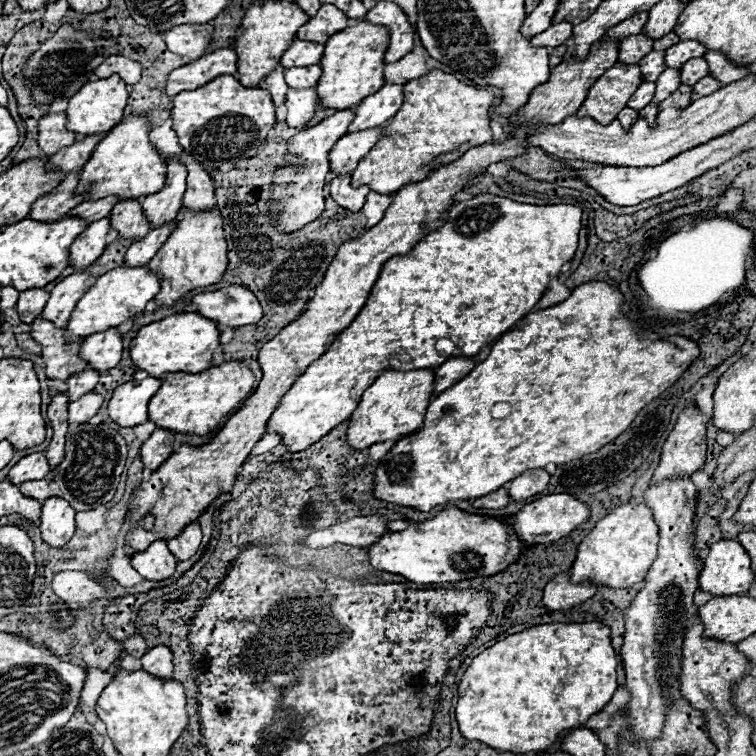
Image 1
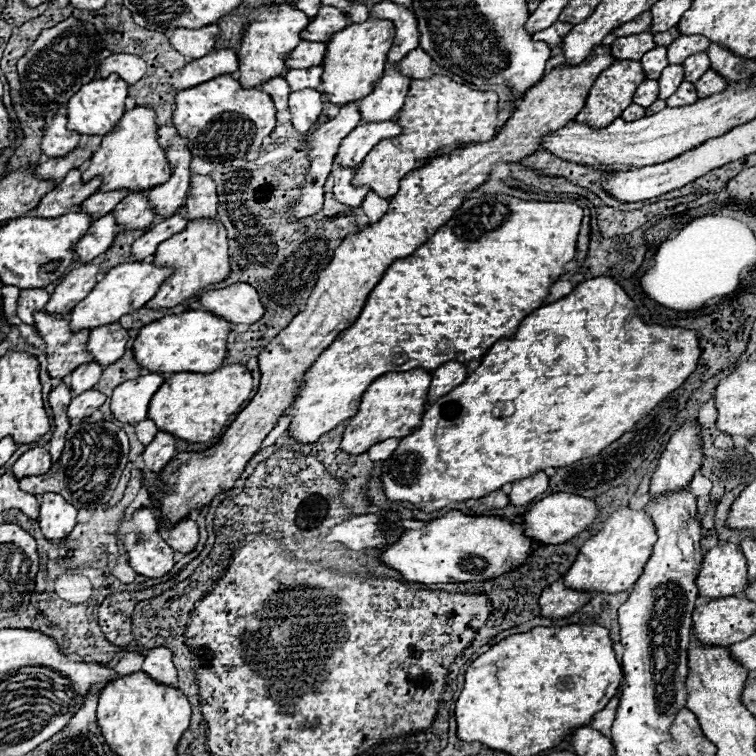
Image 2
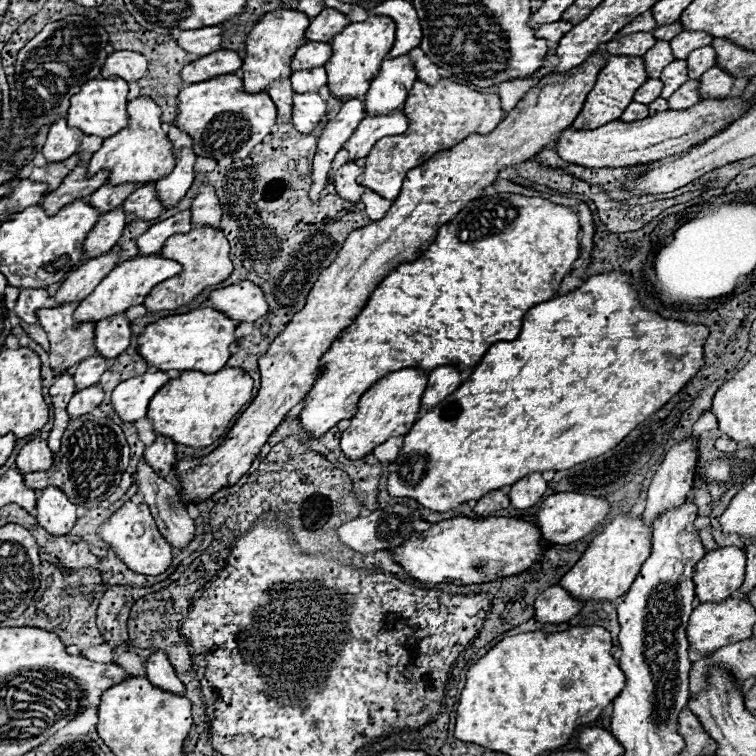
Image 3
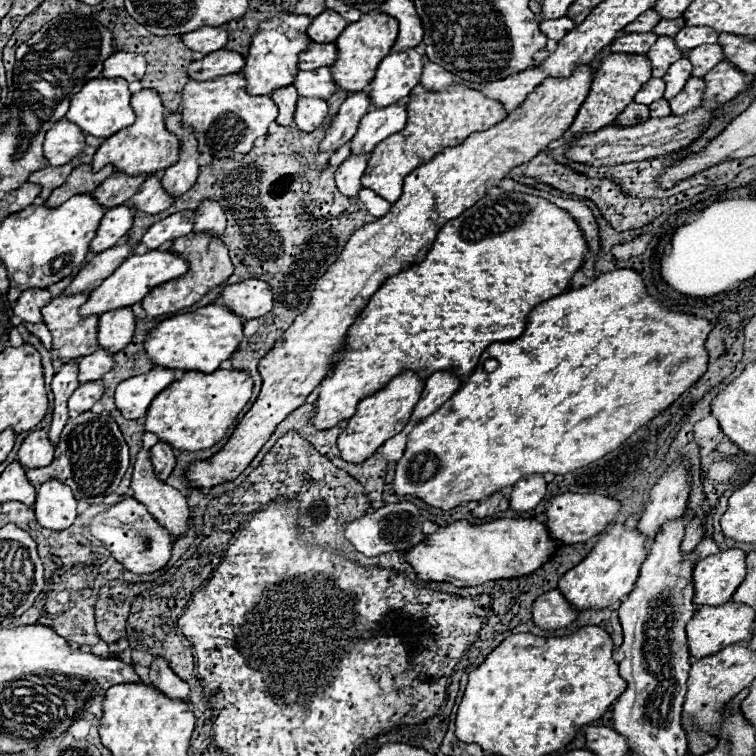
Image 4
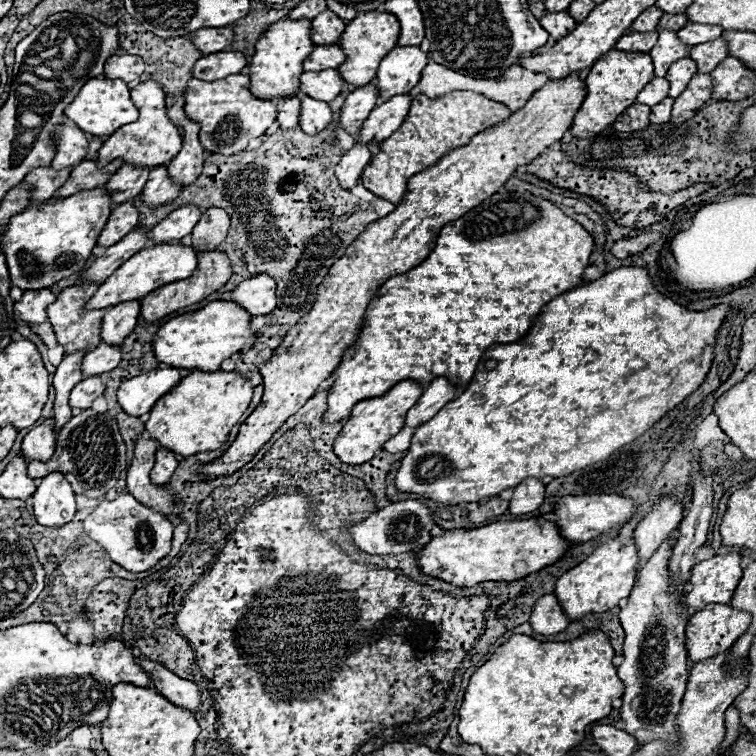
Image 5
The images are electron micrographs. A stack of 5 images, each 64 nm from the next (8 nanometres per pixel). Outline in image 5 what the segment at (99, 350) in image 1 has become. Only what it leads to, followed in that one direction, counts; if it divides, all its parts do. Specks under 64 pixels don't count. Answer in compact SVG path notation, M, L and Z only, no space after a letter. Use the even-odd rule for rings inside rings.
M138 300L108 308L106 316L102 320L102 330L100 330L102 342L110 344L110 346L122 346L124 340L132 334L134 326L136 326L138 310L140 310Z

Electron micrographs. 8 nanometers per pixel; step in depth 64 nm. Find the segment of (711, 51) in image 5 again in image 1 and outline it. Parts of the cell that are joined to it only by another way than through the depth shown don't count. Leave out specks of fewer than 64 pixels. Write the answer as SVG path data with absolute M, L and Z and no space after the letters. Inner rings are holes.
M704 58L688 60L688 64L684 64L680 68L680 78L682 78L682 84L686 84L686 86L694 86L704 76L708 76L708 64Z

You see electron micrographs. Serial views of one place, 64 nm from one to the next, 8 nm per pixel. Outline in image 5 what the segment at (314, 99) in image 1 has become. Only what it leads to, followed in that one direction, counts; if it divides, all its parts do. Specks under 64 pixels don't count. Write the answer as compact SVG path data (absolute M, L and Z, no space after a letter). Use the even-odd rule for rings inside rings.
M302 98L300 104L300 120L298 126L302 132L306 134L316 134L320 130L324 130L332 120L332 112L328 108L328 104L322 104L322 100L310 100L310 98Z

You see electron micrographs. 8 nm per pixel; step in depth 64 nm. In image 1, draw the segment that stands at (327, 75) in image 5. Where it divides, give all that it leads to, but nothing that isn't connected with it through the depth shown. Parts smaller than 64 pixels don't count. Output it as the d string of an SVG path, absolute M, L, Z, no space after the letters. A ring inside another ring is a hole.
M320 66L286 68L284 78L290 88L316 88L318 78L320 78Z

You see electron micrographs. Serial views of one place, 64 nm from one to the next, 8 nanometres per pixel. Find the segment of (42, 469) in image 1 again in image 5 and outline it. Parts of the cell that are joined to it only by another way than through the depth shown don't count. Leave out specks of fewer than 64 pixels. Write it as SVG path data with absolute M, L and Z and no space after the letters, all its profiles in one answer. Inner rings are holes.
M46 420L42 426L36 426L34 430L30 430L24 440L22 440L22 456L26 462L32 460L50 460L50 456L54 454L54 432L52 432L52 420Z

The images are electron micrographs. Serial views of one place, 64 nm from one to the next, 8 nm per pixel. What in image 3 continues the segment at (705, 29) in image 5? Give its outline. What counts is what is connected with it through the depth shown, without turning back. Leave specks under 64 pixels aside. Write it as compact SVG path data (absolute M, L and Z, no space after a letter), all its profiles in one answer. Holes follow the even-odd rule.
M680 32L676 38L670 40L670 48L674 54L674 60L686 60L686 56L692 50L704 48L712 44L712 36L706 32Z

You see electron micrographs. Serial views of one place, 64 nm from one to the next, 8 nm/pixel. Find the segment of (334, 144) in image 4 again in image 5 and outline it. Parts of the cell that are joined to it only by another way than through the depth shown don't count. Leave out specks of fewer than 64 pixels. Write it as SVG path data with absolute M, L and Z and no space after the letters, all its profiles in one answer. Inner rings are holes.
M374 84L356 88L342 104L338 128L342 128L346 134L354 136L360 130L362 120L366 120L370 110L376 106L376 102L378 102L378 90Z

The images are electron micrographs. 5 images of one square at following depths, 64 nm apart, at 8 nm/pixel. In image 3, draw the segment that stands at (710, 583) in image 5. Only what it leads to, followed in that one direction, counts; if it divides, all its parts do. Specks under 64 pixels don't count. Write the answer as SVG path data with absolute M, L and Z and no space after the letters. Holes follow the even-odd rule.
M724 546L708 552L694 574L696 598L700 602L722 602L744 582L746 556L742 548Z

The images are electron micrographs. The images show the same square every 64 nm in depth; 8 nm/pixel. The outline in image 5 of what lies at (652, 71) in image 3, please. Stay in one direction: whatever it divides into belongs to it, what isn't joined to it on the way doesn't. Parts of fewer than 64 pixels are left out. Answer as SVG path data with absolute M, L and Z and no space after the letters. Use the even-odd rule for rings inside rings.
M662 30L658 38L660 40L656 42L656 46L648 54L654 60L654 74L664 76L674 60L690 56L690 48L686 48L686 44L682 44L678 40L676 32L672 32L672 30Z

